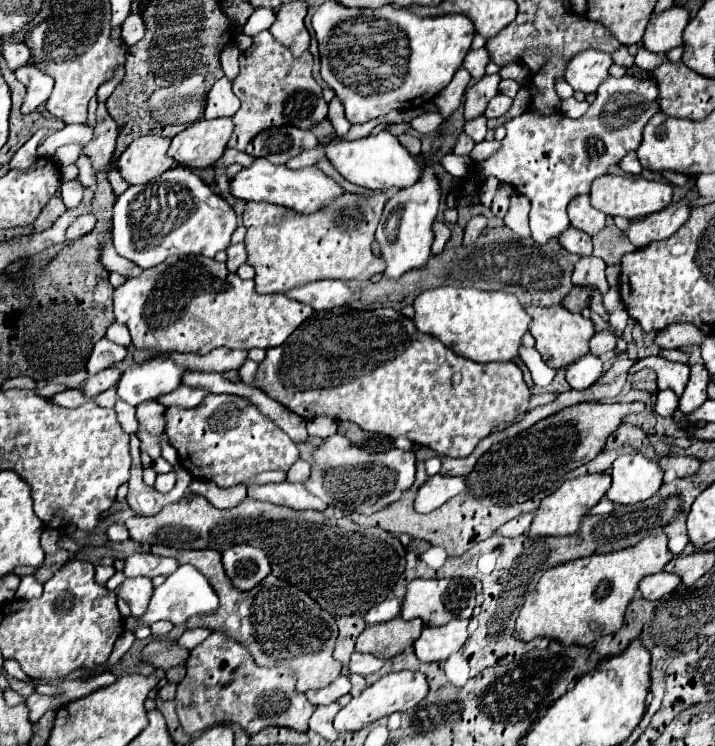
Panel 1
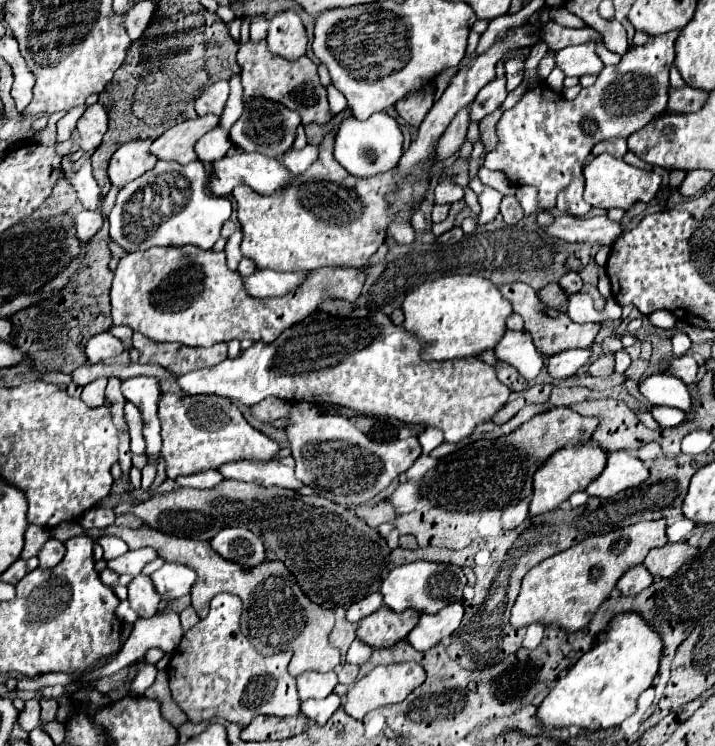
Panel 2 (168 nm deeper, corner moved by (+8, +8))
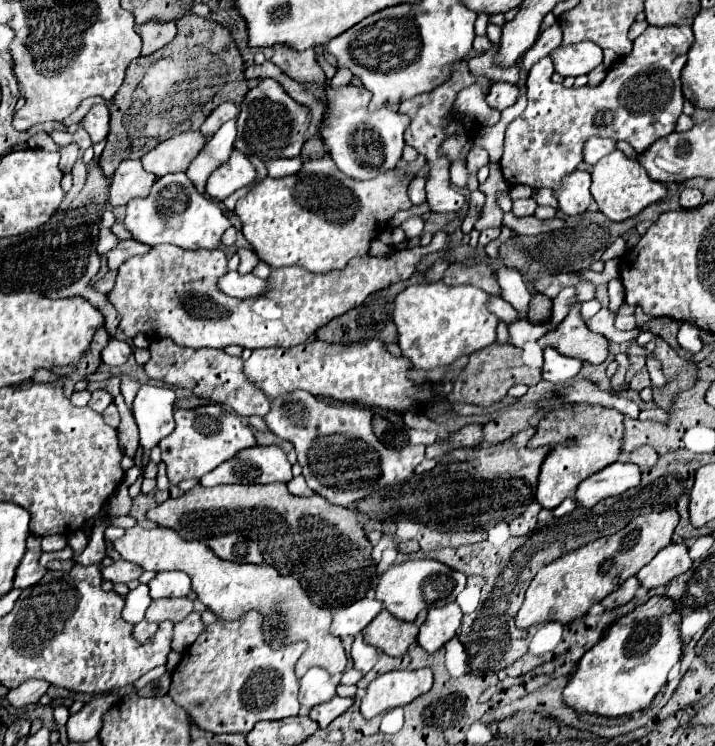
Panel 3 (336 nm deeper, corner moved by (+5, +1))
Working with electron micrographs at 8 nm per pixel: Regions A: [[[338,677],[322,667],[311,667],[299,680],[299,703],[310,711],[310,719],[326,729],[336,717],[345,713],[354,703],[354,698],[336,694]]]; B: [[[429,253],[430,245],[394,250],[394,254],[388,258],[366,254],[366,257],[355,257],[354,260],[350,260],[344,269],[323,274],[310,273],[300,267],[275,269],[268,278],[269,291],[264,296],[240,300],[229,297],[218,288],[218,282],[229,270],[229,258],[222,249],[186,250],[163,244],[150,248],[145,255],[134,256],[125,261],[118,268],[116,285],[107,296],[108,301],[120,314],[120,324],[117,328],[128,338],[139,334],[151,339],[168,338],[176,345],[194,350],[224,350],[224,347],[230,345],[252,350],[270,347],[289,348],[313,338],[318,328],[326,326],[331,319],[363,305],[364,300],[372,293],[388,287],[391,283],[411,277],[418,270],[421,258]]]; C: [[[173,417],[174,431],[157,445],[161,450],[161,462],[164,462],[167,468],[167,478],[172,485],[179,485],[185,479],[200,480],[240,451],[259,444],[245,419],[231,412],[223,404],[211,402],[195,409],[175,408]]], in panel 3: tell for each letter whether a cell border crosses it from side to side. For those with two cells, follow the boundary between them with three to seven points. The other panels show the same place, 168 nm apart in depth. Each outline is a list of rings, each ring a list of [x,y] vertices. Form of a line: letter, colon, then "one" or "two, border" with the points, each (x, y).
A: two, border (336, 695), (329, 700), (316, 704), (311, 710)
B: one
C: one

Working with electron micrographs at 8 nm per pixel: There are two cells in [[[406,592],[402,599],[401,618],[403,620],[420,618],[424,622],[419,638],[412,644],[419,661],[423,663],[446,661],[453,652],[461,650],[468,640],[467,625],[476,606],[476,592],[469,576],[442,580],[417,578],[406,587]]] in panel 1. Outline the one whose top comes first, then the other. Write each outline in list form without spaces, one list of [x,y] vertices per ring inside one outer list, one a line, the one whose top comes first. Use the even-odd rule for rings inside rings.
[[[469,576],[442,580],[417,578],[406,587],[406,592],[402,599],[401,618],[403,620],[420,618],[424,622],[424,626],[439,627],[454,619],[470,619],[476,606],[476,592]]]
[[[454,619],[444,626],[424,626],[423,630],[412,644],[419,661],[441,662],[463,648],[468,640],[467,625],[469,619]]]

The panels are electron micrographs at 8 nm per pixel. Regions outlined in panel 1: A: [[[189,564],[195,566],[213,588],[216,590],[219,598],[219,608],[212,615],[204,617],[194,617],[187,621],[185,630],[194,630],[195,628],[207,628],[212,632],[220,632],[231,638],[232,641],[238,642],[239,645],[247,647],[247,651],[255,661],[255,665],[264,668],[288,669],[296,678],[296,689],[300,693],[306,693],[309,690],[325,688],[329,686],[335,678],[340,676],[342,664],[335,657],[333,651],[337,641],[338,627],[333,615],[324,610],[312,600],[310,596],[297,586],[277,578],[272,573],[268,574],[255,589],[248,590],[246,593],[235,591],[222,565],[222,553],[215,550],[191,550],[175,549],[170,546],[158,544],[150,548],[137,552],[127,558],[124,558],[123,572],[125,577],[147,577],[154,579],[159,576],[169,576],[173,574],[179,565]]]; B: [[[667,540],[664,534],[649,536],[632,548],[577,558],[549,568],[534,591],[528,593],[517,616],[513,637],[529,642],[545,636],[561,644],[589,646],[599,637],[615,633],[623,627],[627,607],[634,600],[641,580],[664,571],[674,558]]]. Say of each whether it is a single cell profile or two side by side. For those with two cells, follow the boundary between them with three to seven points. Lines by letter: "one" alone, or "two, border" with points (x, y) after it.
A: two, border (148, 548), (157, 555), (173, 557), (180, 564)
B: one

